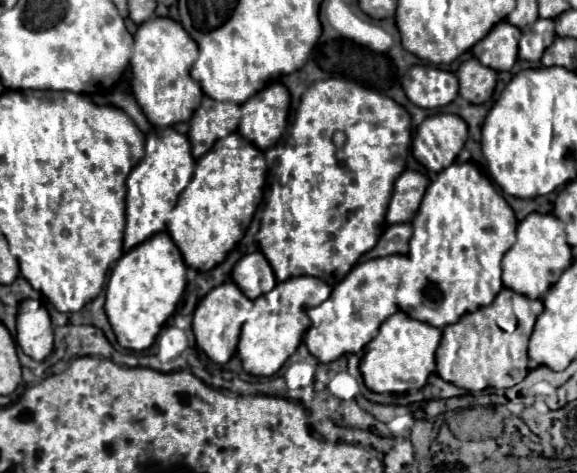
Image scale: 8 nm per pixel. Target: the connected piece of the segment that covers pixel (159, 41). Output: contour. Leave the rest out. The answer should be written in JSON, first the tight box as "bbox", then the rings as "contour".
{"bbox":[132,17,202,127],"contour":[[[154,17],[140,25],[134,35],[132,67],[132,91],[156,127],[170,127],[180,121],[188,121],[202,101],[200,85],[190,77],[190,67],[198,57],[198,47],[190,41],[190,35],[178,21],[166,17]]]}

